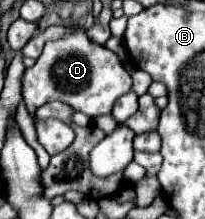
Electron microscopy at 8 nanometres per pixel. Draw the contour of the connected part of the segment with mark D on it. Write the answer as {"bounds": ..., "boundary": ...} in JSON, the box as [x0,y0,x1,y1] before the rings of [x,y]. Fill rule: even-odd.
{"bounds":[22,27,132,119],"boundary":[[[78,27],[76,33],[64,39],[48,41],[36,65],[26,69],[22,79],[22,97],[30,113],[34,113],[36,107],[48,101],[60,99],[62,103],[68,103],[90,119],[110,113],[116,99],[120,95],[126,95],[130,89],[132,79],[118,55],[106,49],[104,45],[90,41],[84,27]]]}

